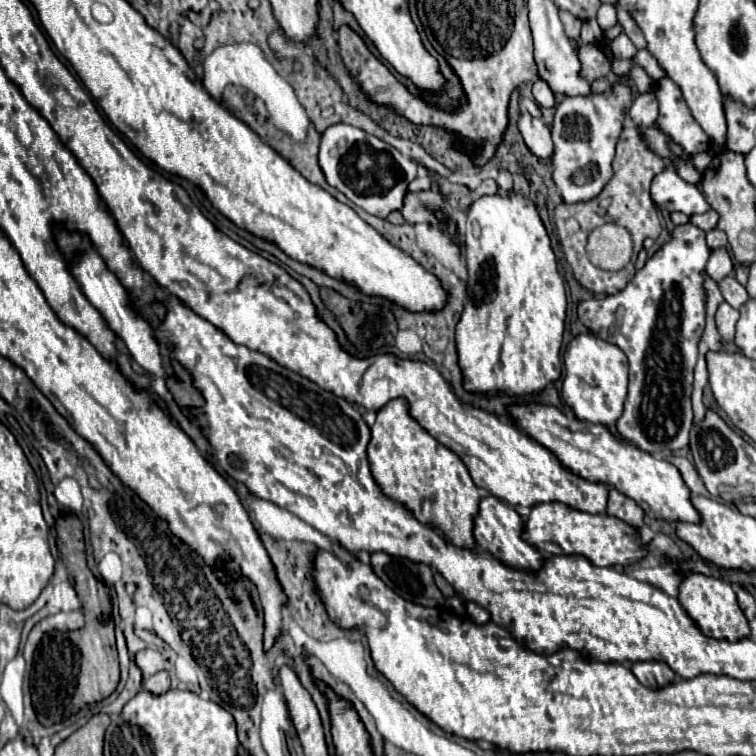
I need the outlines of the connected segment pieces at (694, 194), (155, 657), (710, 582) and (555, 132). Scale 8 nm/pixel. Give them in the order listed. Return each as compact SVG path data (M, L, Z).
M670 165L652 179L652 199L658 207L684 215L708 211L708 201L698 201L698 187L682 181Z
M142 649L142 651L136 653L134 659L136 659L136 665L138 665L140 671L142 671L144 681L146 681L150 675L154 675L154 673L158 673L158 671L164 669L164 657L162 657L156 649Z
M690 573L680 583L678 601L684 607L684 611L688 613L688 617L698 625L698 629L706 637L726 639L726 641L740 641L740 639L750 635L748 621L746 621L744 613L740 611L738 603L736 603L736 593L732 591L732 585L722 581L722 579L706 577L706 575L700 575L700 573Z
M618 83L614 85L614 89L602 95L564 97L564 101L556 105L552 123L552 179L566 203L584 203L594 199L612 177L610 163L614 159L614 147L622 131L624 113L630 103L630 89L624 83Z

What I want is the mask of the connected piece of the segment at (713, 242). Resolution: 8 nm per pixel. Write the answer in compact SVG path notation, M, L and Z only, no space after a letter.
M712 229L706 233L706 239L708 239L708 247L710 249L718 249L718 247L728 247L728 239L726 239L726 233L720 231L720 229Z

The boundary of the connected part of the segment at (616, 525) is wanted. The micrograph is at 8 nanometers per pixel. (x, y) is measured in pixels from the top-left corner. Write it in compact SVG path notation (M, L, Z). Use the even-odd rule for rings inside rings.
M540 503L534 505L524 525L522 539L542 555L582 555L596 567L628 565L646 555L640 545L640 533L624 521L610 515L590 515L574 511L564 503Z

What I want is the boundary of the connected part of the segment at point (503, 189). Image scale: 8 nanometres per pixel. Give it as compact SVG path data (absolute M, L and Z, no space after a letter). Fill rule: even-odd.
M500 169L498 177L496 177L496 183L498 183L500 193L510 193L512 191L512 175L506 169Z

